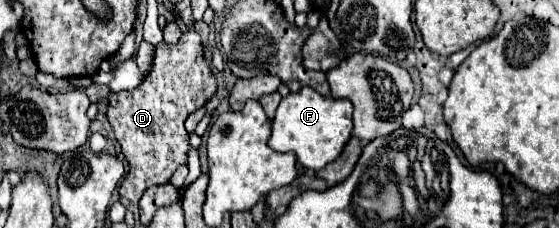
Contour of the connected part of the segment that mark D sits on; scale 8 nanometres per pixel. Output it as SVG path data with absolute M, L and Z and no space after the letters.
M185 31L177 45L155 45L151 71L133 91L109 95L107 119L129 163L129 171L119 187L121 199L139 203L147 187L167 183L179 165L187 165L187 153L191 147L189 133L185 131L183 123L193 111L203 107L215 95L215 91L217 81L205 63L199 33Z

